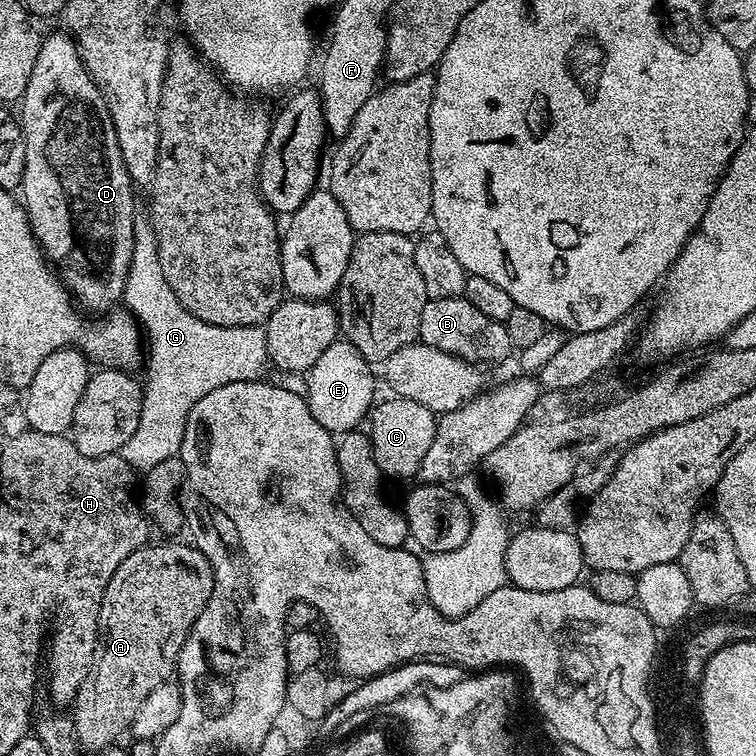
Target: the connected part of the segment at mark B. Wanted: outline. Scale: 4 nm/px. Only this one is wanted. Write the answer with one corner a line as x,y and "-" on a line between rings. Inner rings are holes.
463,296
438,298
429,300
422,306
422,322
420,323
419,343
434,346
434,350
442,350
446,354
454,354
463,360
470,360
477,366
496,364
514,352
510,342
510,334
506,334
503,323
486,318
482,310
470,306

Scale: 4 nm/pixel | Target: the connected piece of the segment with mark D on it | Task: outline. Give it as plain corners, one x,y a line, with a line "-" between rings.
59,31
54,33
53,36
45,35
41,39
38,62
34,62
34,70
30,70
26,90
18,104
18,107
20,107
18,123
26,138
26,174
22,178
19,191
24,192
24,196
22,195
24,211
28,213
32,233
43,248
49,265
58,273
64,287
68,289
74,297
75,303
81,309
87,310
89,308
92,311
89,313
100,314
105,310
115,309
123,301
126,274
130,270
132,251
134,250
134,218
138,214
138,208
136,208
132,198
133,182
128,176
126,162
122,162
122,150
118,150
118,138
114,134
114,122
110,118
108,103
104,101
104,95
100,92
98,85
92,81
92,75
86,70
75,40
68,35
67,31

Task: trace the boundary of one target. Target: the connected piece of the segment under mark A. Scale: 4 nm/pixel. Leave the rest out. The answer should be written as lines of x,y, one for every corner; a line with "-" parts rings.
149,542
142,545
138,550
134,550
124,559
122,566
118,566
118,570
114,570
114,574
110,578
110,582
106,582
106,590
102,594
102,606
98,614
98,634
96,635
96,648
92,652
92,661
90,662
90,670
86,674
86,678
82,682
82,686
78,690
74,707
71,709
70,728
80,739
80,744
88,752
103,753
104,749
113,747
117,743
116,736
120,736
123,732
127,733
134,722
134,714
138,714
138,706
142,706
142,701
146,699
146,694
150,694
150,690
154,690
159,684
165,683
175,673
176,659
182,650
182,646
186,642
186,638
190,634
190,630
194,626
194,622
198,618
198,614
202,614
202,610
206,606
206,602
212,593
214,586
214,578
212,577
212,567
206,557
201,554
191,543
185,544
155,544

